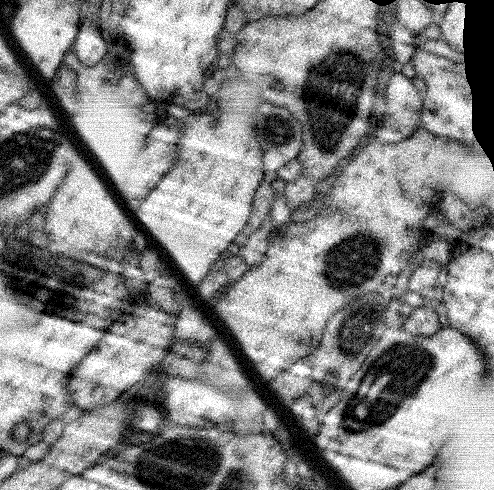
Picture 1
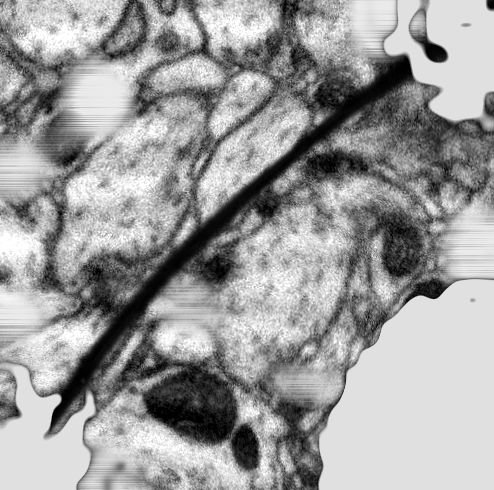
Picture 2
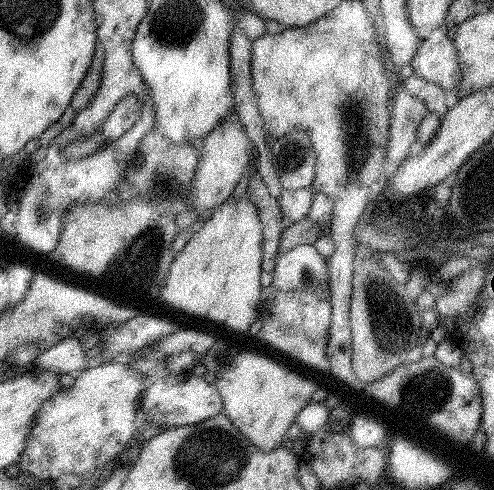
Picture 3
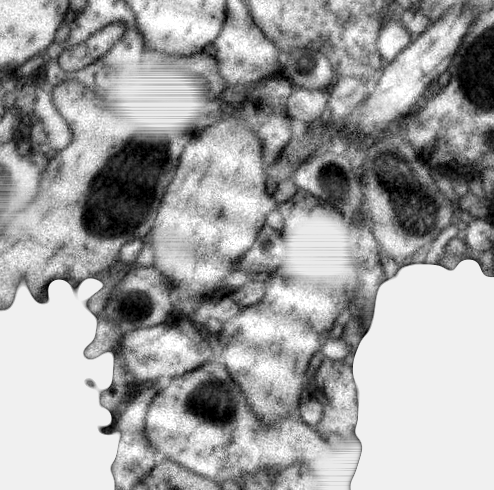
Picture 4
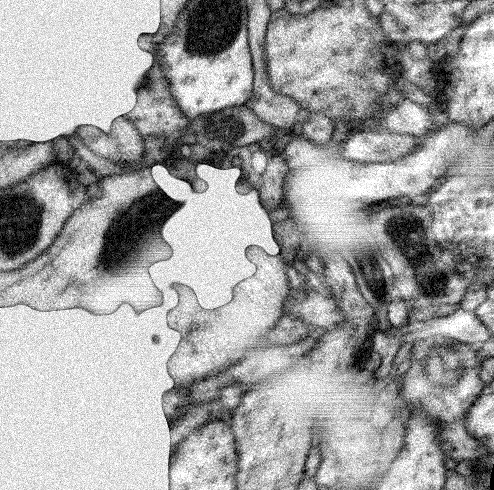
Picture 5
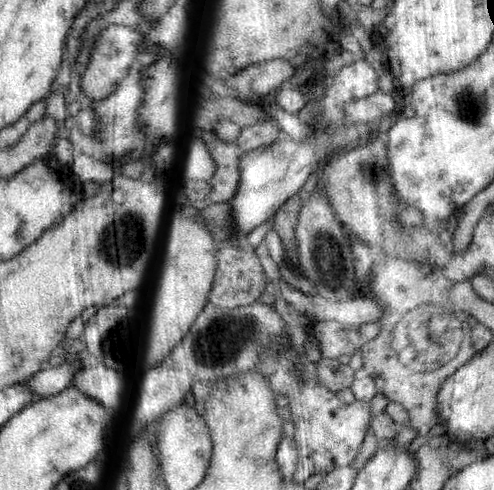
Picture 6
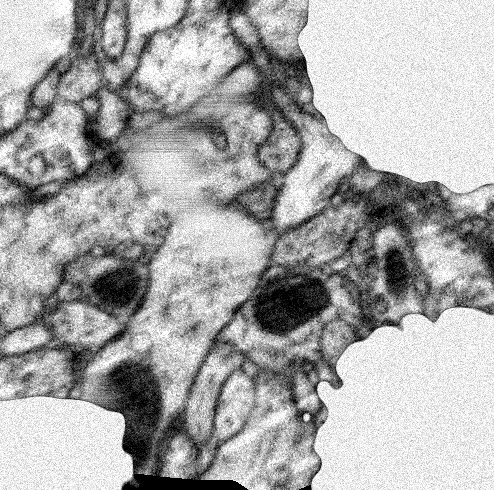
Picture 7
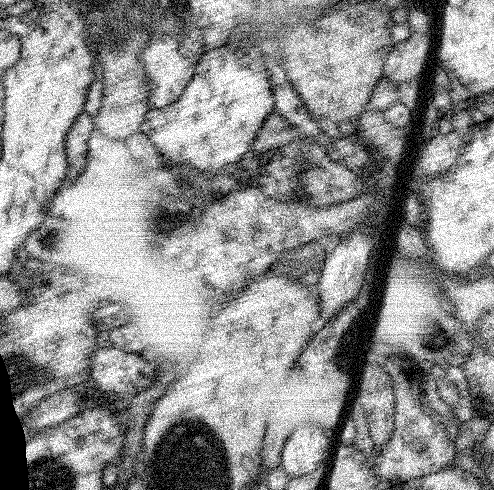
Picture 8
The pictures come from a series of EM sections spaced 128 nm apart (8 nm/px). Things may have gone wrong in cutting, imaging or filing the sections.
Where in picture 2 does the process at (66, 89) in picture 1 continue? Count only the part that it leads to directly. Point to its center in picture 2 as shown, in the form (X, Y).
(131, 31)

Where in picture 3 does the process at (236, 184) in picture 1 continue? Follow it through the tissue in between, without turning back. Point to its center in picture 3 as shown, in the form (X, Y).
(210, 303)

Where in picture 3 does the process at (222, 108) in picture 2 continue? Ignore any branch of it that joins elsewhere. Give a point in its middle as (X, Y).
(223, 160)

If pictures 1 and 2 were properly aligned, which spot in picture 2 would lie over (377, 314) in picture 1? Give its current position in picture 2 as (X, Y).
(414, 255)

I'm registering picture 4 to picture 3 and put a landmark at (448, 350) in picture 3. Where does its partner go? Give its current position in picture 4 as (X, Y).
(476, 229)

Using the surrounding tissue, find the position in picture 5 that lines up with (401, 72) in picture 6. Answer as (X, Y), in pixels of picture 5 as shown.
(453, 119)

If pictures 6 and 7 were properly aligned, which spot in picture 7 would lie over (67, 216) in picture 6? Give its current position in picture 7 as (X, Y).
(84, 163)

